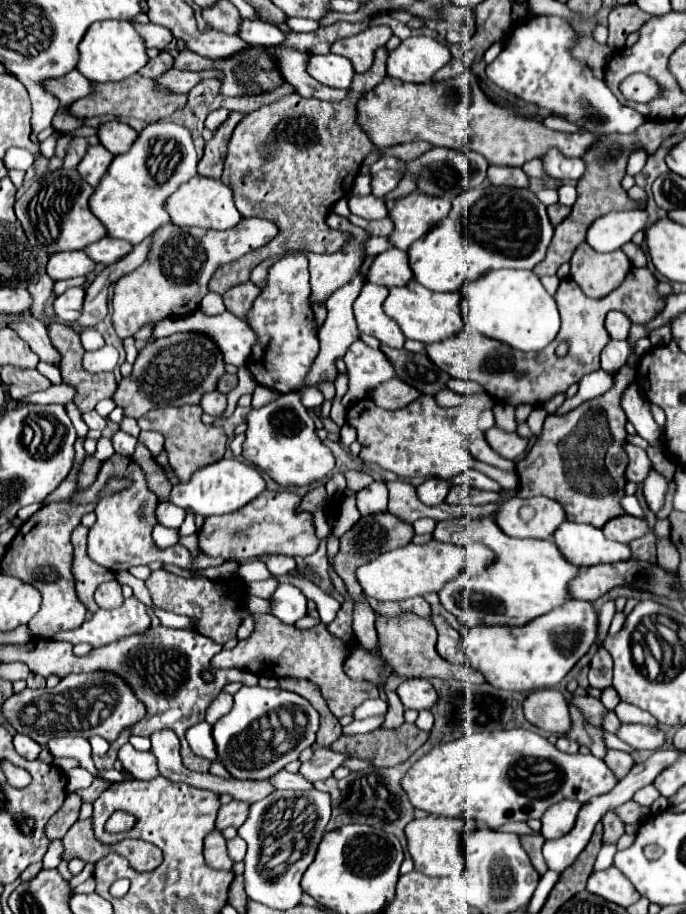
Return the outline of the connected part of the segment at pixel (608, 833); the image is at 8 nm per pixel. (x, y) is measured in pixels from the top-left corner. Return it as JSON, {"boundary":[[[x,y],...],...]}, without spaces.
{"boundary":[[[608,812],[608,814],[602,818],[602,824],[604,824],[602,842],[604,842],[604,844],[616,844],[618,838],[624,834],[624,824],[620,822],[620,818],[618,818],[614,812]]]}

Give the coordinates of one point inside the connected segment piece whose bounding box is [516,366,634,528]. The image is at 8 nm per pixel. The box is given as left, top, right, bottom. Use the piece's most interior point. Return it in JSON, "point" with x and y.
{"point":[577,460]}

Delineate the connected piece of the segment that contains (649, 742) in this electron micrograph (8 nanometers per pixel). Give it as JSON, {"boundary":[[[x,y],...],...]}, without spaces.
{"boundary":[[[622,724],[618,738],[636,750],[660,750],[666,742],[666,734],[660,728],[642,724]]]}

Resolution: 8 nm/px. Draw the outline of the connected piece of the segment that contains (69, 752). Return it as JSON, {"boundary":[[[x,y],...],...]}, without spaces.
{"boundary":[[[62,736],[62,738],[52,738],[46,748],[50,750],[50,754],[54,758],[60,758],[60,756],[68,756],[68,758],[76,758],[80,762],[82,768],[86,768],[90,774],[98,776],[98,770],[92,762],[92,756],[90,756],[90,744],[88,744],[88,738],[82,738],[82,736]]]}

